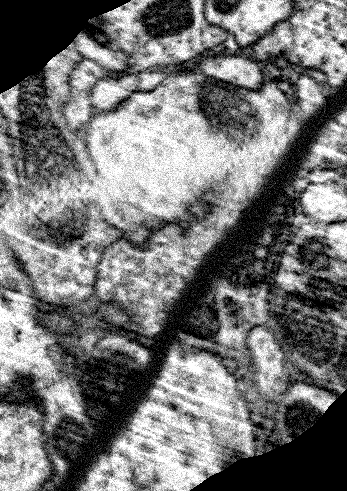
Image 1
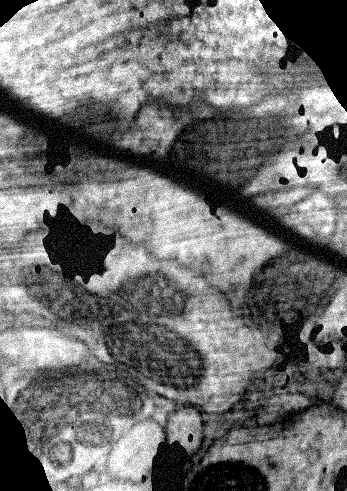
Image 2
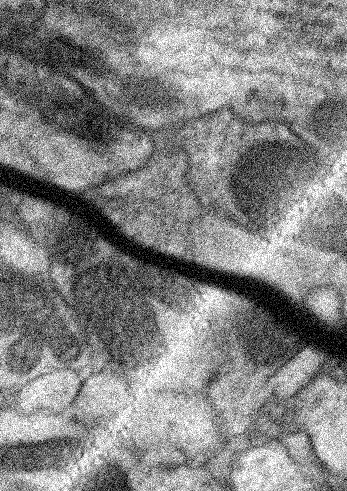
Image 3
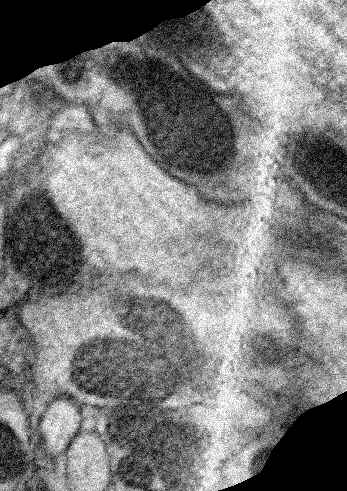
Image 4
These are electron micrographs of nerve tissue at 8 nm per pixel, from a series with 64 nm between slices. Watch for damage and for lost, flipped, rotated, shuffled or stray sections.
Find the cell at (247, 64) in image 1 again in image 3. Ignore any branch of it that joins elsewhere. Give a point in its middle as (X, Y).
(295, 375)

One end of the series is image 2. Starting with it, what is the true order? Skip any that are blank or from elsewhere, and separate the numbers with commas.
2, 4, 3, 1

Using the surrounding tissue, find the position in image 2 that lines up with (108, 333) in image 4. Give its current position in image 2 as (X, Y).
(190, 332)

